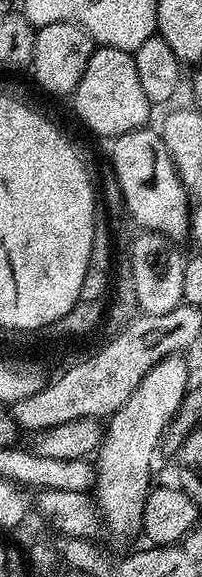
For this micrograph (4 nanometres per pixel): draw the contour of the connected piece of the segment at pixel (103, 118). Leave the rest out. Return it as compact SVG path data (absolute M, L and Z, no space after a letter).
M108 45L96 48L81 83L75 88L75 113L99 137L114 139L134 129L142 129L153 112L151 100L141 87L134 56Z

